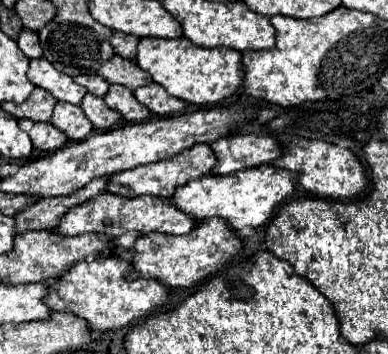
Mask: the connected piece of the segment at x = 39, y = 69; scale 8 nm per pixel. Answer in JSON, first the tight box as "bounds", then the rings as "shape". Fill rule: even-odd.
{"bounds":[27,58,87,104],"shape":[[[35,58],[29,62],[27,78],[33,86],[51,92],[55,100],[63,100],[69,104],[79,104],[87,92],[83,90],[83,86],[75,84],[71,76],[57,72],[45,58]]]}

